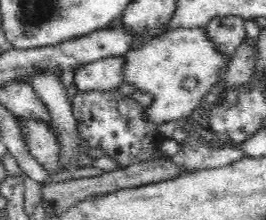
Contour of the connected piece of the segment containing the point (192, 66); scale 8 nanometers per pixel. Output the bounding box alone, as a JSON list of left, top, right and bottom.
[124,27,230,126]

